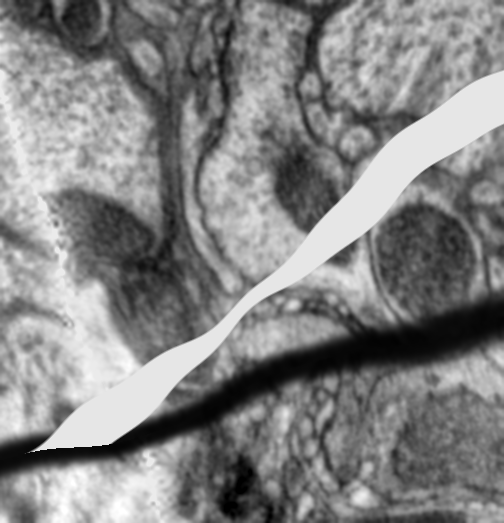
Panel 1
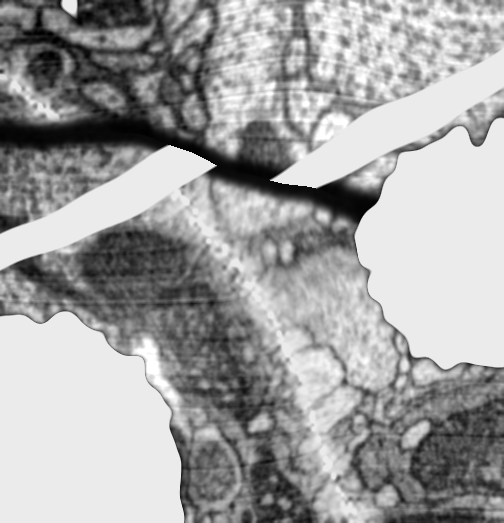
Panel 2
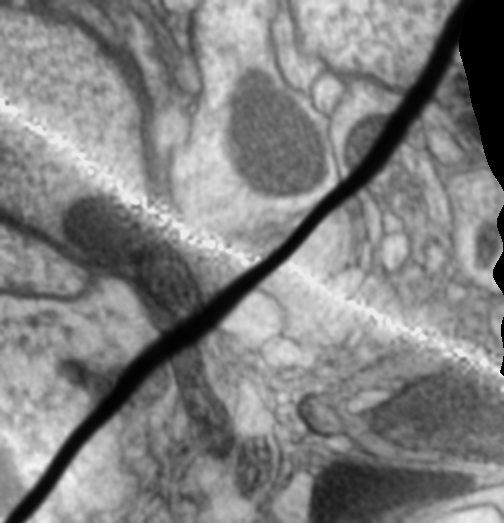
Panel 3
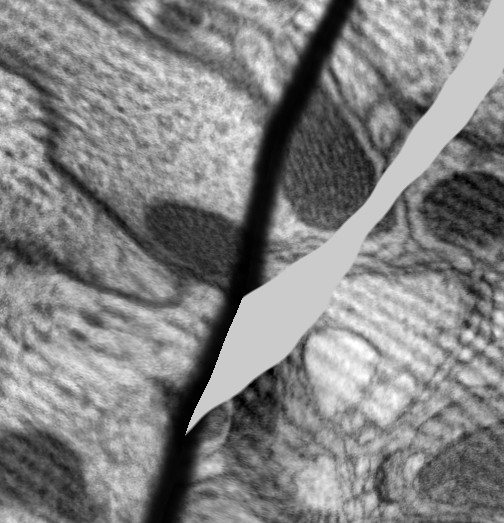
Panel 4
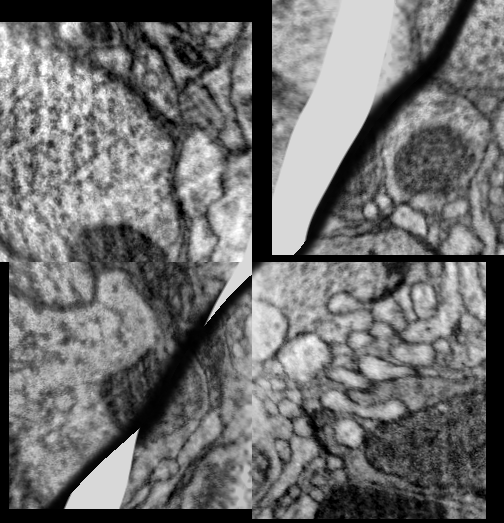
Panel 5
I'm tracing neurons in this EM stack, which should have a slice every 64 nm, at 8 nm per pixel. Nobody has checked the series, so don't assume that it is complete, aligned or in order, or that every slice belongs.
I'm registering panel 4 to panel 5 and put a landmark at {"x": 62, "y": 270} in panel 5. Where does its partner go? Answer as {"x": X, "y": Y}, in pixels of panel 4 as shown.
{"x": 122, "y": 256}

